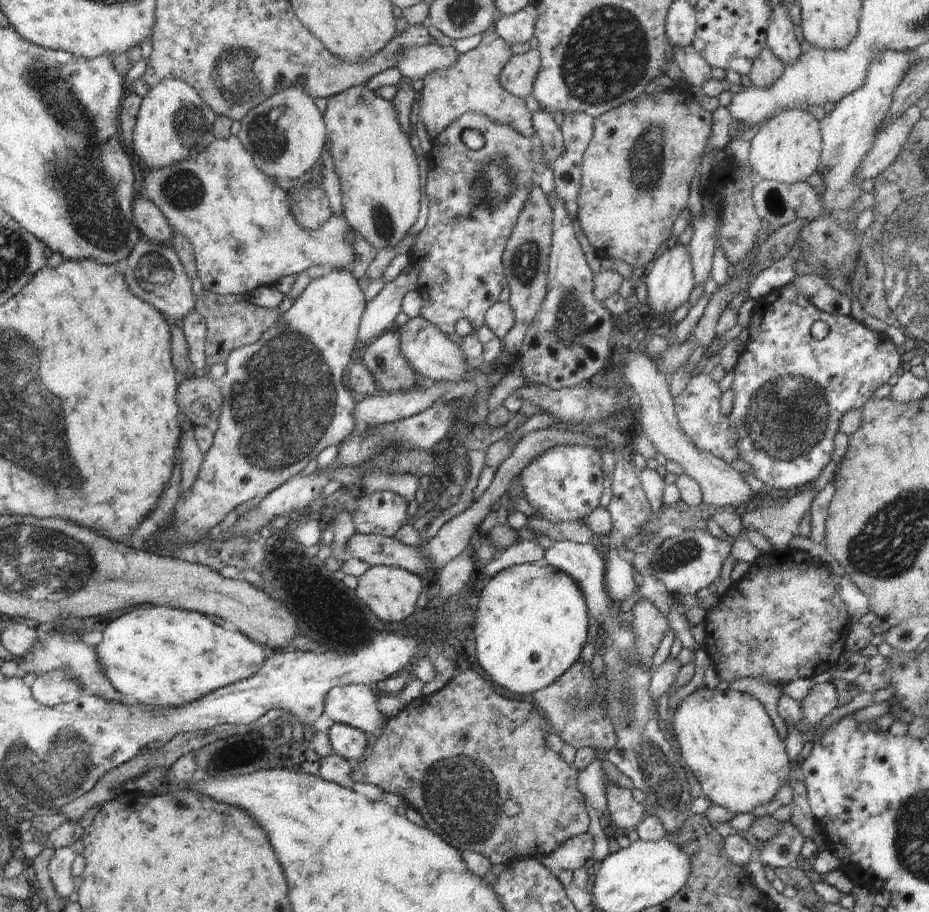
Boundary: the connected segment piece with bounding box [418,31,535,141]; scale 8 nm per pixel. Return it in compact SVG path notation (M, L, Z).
M496 31L482 37L479 45L467 53L462 53L454 66L437 70L423 78L420 91L418 118L424 124L432 141L441 136L452 121L464 113L486 115L488 120L499 125L511 125L522 136L530 138L535 135L533 127L534 113L526 107L523 98L510 94L502 88L499 81L504 65L512 58L511 46L498 36Z

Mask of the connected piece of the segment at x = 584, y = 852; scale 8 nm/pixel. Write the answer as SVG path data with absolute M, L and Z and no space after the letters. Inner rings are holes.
M584 833L567 840L557 851L541 858L541 863L549 870L576 870L588 865L592 856L594 839L590 833Z

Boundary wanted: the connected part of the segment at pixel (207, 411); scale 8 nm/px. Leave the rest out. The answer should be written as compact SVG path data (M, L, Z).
M206 374L179 384L177 404L196 427L206 427L212 418L218 419L220 408L224 408L218 382Z

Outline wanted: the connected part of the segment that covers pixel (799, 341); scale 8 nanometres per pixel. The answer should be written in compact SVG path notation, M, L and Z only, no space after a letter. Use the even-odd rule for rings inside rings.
M787 284L771 291L753 310L746 350L739 356L734 369L734 406L730 420L739 434L739 458L752 466L752 472L762 480L766 490L798 488L814 482L828 462L834 448L840 418L851 408L862 408L874 397L874 392L890 380L904 358L885 333L876 333L851 315L831 315L816 308ZM817 320L828 324L830 330L823 339L814 339L810 328Z

